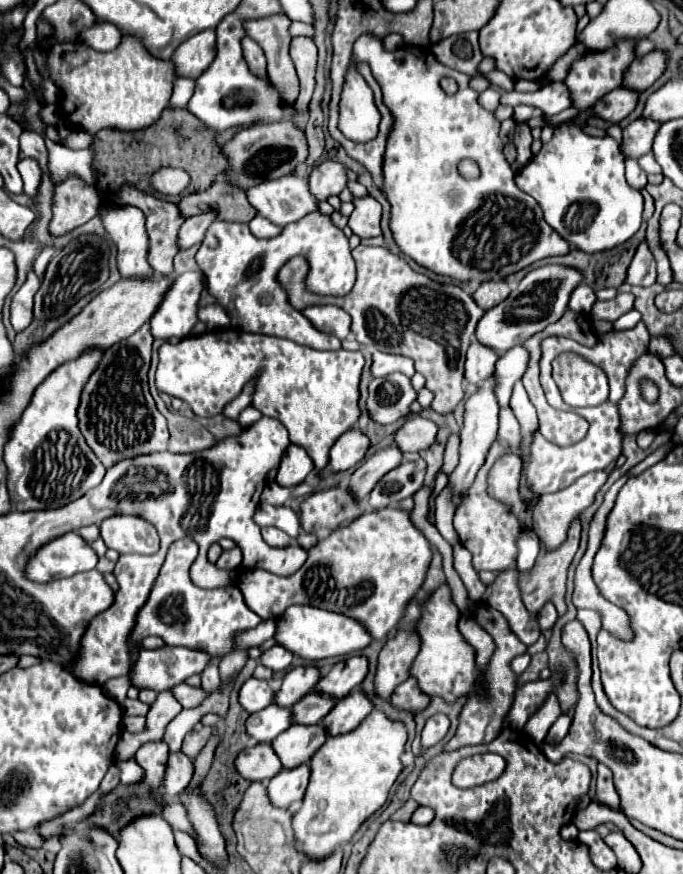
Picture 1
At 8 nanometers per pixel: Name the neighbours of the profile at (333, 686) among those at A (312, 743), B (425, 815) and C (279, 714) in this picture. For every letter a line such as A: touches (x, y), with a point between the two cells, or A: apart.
A: apart
B: apart
C: apart

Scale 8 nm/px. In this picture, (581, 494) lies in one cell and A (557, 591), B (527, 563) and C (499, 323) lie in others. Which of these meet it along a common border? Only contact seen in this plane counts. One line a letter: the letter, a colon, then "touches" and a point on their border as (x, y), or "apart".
A: touches (566, 537)
B: touches (537, 539)
C: apart

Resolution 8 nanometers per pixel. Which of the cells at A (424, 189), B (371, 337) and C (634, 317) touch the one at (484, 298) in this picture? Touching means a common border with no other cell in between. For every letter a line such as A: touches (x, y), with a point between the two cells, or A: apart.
A: touches (492, 279)
B: touches (478, 305)
C: apart

